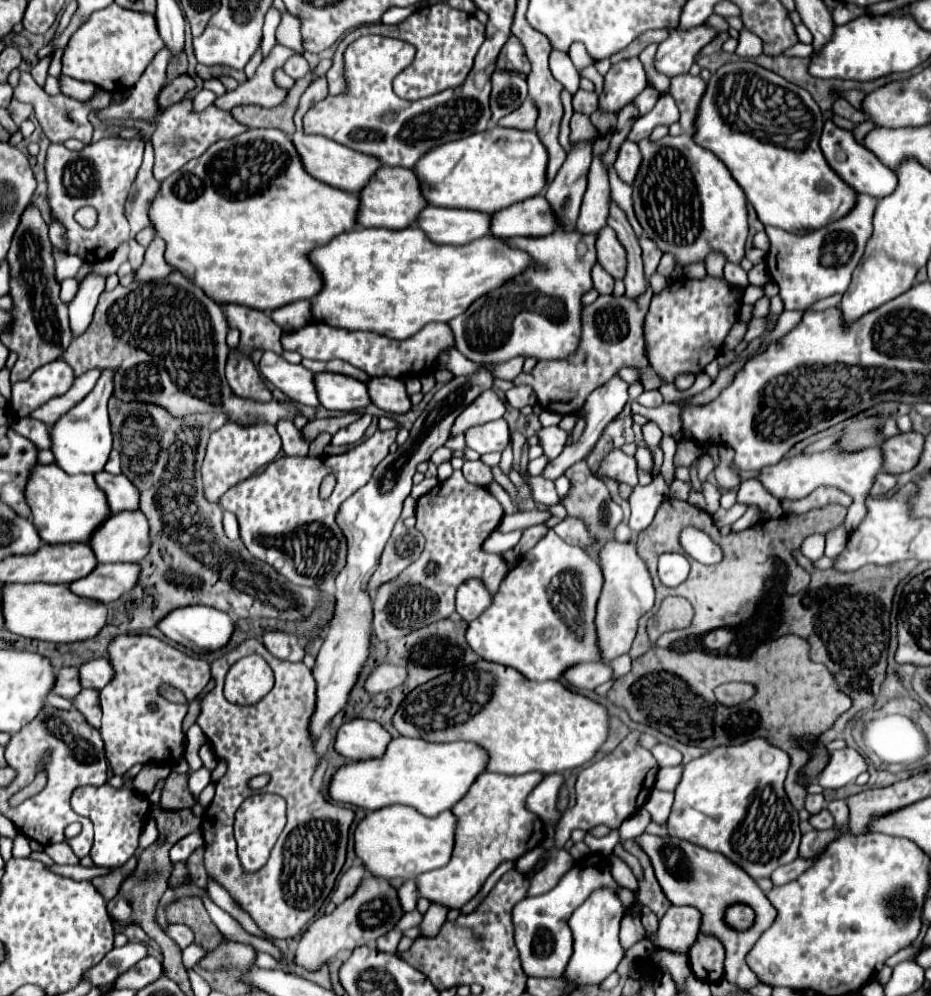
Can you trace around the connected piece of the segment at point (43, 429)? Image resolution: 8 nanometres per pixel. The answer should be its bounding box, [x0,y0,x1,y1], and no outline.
[11,417,49,449]

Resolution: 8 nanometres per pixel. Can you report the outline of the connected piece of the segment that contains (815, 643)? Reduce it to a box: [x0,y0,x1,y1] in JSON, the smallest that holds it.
[773,551,901,741]

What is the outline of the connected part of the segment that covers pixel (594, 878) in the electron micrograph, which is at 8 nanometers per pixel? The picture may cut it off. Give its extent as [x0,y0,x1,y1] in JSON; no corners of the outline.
[513,855,617,977]

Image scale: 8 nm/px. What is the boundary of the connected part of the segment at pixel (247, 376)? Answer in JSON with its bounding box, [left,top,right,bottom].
[225,353,273,403]

